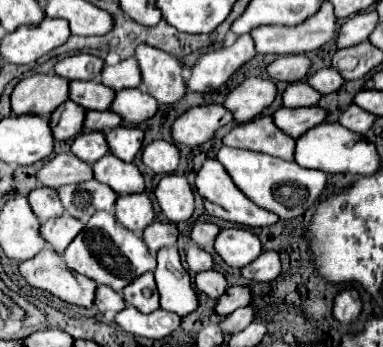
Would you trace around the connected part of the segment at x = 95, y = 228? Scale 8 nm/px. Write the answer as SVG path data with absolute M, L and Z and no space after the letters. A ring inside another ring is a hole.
M96 212L90 218L80 236L76 236L76 240L72 240L72 244L64 250L64 262L70 270L84 274L98 284L106 284L116 292L122 292L124 286L140 274L156 268L156 258L148 252L142 238L120 226L110 212Z

